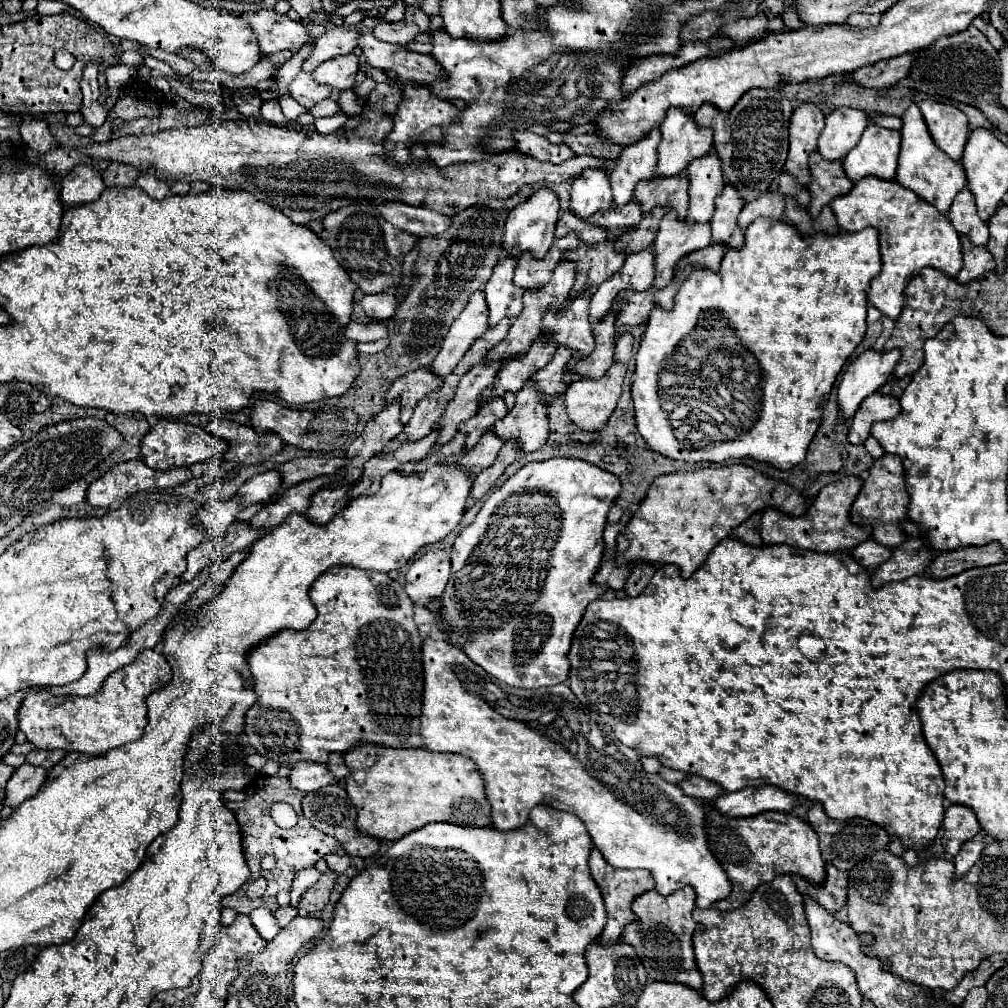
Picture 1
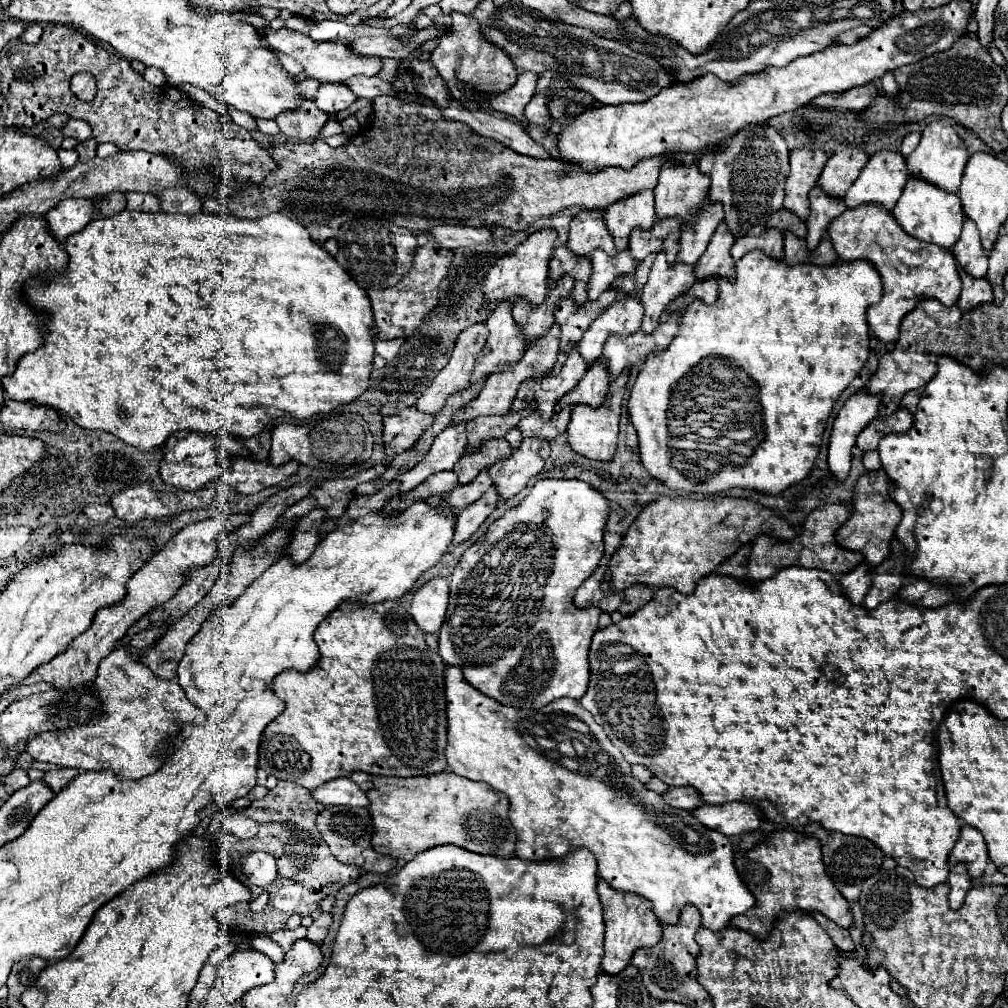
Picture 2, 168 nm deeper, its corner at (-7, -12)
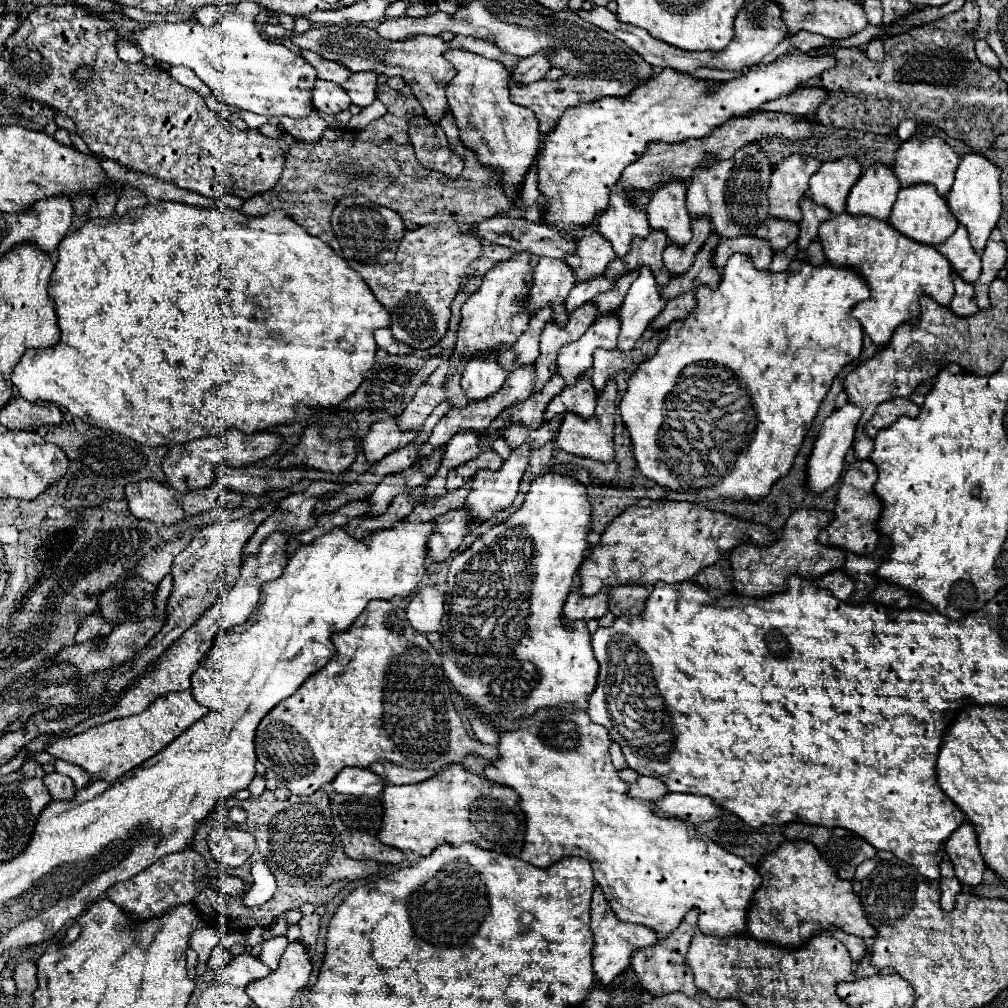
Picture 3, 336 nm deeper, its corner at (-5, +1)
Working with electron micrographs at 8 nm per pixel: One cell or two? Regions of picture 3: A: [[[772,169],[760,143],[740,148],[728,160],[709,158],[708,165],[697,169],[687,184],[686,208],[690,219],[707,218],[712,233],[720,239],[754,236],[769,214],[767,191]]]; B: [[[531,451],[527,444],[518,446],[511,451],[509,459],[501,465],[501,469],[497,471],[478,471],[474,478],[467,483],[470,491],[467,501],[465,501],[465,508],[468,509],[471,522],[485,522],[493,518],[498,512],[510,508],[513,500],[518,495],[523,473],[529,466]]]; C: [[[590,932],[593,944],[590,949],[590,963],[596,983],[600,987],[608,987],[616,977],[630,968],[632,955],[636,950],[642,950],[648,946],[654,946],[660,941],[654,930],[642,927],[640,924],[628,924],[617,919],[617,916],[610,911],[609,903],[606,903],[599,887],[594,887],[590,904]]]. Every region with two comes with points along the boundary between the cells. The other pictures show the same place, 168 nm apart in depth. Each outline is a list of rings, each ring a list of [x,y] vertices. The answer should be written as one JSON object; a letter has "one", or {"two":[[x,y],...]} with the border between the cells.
{"A":"one","B":"one","C":"one"}

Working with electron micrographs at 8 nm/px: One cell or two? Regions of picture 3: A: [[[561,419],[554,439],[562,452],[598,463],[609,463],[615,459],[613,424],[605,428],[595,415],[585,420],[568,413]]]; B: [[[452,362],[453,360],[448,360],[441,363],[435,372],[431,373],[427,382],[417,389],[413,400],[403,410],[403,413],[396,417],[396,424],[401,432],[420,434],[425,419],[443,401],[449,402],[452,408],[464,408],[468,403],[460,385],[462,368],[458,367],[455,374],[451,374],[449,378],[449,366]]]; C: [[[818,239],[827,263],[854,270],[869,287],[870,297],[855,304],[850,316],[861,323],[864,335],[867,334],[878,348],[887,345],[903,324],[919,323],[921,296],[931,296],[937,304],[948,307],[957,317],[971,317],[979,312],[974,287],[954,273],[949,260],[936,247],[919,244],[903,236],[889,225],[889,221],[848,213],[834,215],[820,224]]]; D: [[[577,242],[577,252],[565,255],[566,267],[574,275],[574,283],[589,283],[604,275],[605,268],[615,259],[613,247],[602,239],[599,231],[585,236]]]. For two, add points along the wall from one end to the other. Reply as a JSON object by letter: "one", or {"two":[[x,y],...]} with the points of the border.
{"A":"one","B":"one","C":{"two":[[954,273],[951,276],[953,294],[949,306]]},"D":"one"}

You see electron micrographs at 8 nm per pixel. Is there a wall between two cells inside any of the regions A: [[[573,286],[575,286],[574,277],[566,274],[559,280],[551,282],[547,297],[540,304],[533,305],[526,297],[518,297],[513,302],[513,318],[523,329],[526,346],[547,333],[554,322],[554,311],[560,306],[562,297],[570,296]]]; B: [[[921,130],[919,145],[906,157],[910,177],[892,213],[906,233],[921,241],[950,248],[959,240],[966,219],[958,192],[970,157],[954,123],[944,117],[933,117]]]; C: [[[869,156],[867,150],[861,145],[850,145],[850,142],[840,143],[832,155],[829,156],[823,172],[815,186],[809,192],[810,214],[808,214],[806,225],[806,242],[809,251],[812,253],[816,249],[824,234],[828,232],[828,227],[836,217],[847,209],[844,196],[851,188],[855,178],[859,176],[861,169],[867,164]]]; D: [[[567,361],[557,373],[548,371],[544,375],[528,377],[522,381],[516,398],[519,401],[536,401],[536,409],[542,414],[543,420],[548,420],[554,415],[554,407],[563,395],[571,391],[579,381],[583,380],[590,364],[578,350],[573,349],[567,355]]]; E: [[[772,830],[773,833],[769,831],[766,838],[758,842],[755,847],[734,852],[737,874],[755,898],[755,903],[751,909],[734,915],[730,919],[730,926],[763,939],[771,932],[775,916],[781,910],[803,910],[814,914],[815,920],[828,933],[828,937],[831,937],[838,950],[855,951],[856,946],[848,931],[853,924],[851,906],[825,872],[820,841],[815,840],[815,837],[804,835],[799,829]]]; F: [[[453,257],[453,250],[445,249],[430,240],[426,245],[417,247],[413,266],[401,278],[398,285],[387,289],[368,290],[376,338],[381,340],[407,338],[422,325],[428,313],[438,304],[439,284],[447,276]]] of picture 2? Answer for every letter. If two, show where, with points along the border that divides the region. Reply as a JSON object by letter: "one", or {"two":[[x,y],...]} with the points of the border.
{"A":"one","B":{"two":[[910,176],[918,176],[957,194]]},"C":{"two":[[816,184],[829,194],[843,198]]},"D":"one","E":{"two":[[813,913],[815,911],[822,912],[847,930]]},"F":"one"}

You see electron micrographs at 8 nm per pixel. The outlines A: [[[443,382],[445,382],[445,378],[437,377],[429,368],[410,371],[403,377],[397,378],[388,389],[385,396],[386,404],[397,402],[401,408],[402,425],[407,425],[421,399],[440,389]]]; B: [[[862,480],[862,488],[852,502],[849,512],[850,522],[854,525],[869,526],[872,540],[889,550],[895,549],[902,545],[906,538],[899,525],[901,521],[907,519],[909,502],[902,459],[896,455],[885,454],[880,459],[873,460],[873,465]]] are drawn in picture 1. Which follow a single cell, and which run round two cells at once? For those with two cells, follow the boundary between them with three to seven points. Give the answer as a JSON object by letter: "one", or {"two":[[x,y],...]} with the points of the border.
{"A":"one","B":"one"}

